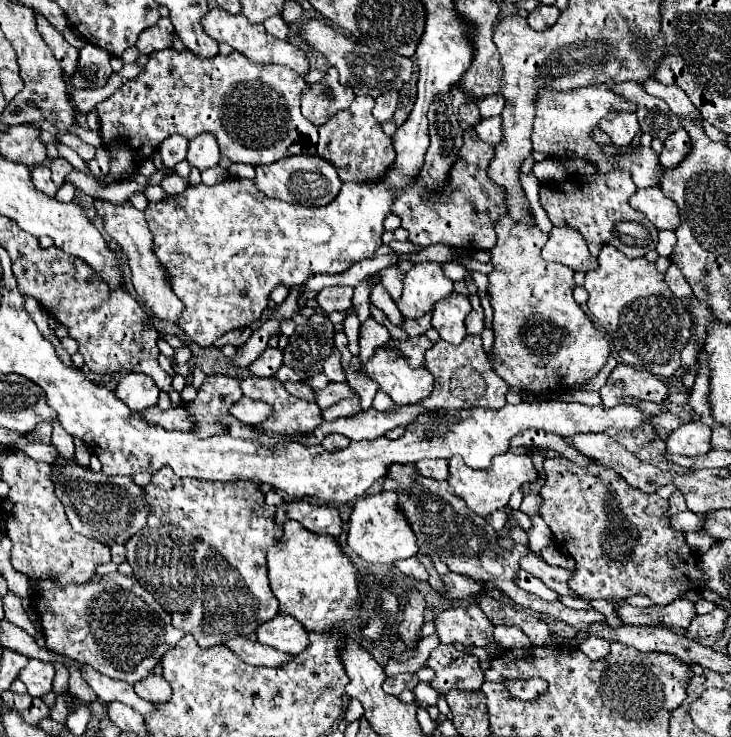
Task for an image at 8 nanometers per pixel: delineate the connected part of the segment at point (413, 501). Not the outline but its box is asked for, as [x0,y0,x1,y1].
[384,465,604,629]

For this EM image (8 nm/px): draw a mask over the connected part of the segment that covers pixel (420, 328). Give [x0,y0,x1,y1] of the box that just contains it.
[402,313,430,337]

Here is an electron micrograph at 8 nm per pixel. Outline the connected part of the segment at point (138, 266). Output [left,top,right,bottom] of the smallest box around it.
[94,199,184,325]

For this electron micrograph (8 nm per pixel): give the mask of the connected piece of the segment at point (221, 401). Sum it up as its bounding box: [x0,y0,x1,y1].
[184,373,258,439]

